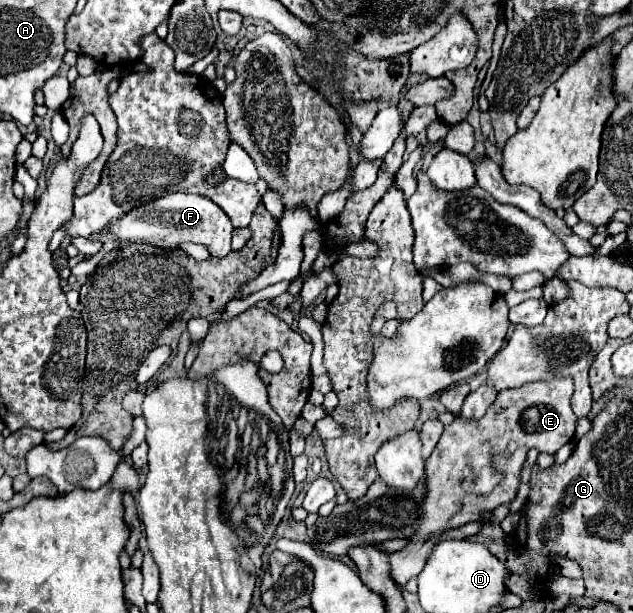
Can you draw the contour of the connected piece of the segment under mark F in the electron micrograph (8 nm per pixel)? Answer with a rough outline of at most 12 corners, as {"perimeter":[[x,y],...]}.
{"perimeter":[[169,194],[111,224],[121,242],[231,252],[233,224],[209,198]]}

